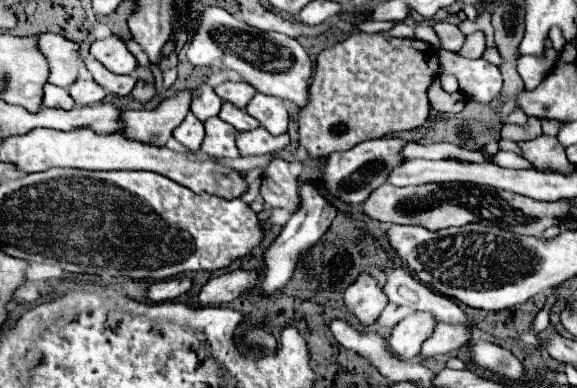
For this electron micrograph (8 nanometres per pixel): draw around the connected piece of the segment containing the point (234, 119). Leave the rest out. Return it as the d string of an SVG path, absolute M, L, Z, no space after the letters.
M224 102L222 104L222 110L220 110L220 114L218 114L224 122L228 122L228 124L232 124L238 132L244 132L244 130L254 130L254 128L258 128L260 126L260 122L256 122L246 110L242 110L242 108L236 108L234 104L228 104L228 102Z

